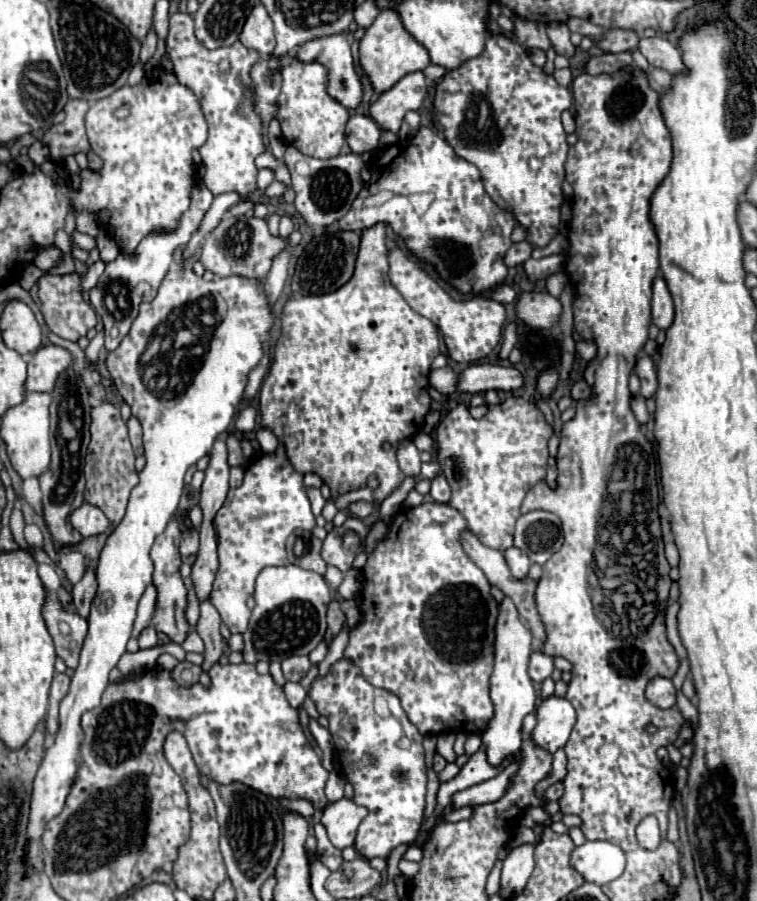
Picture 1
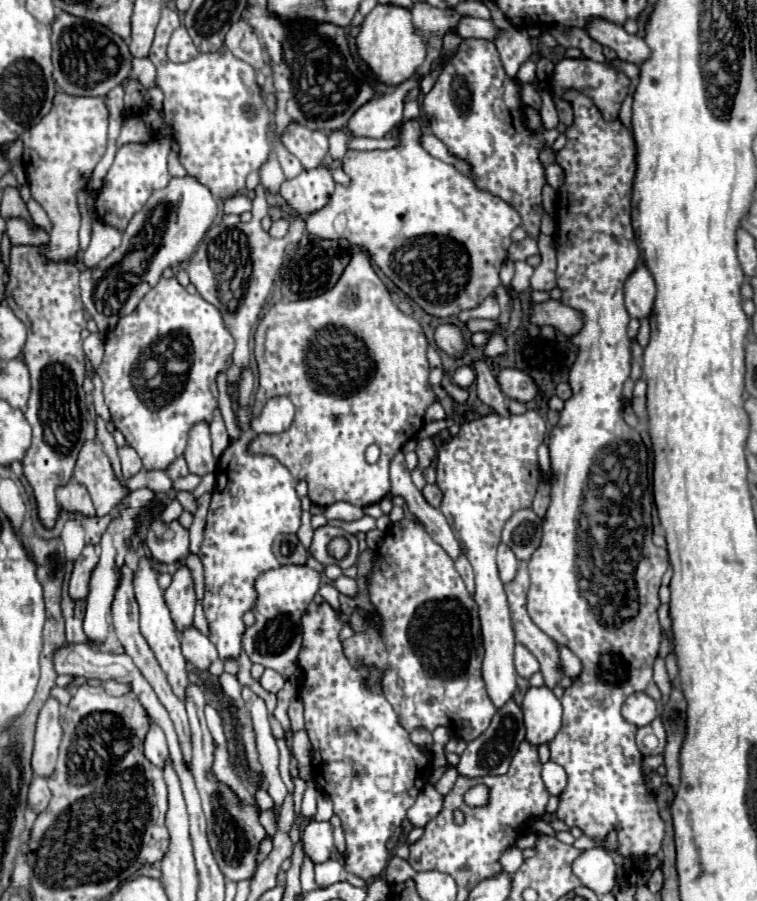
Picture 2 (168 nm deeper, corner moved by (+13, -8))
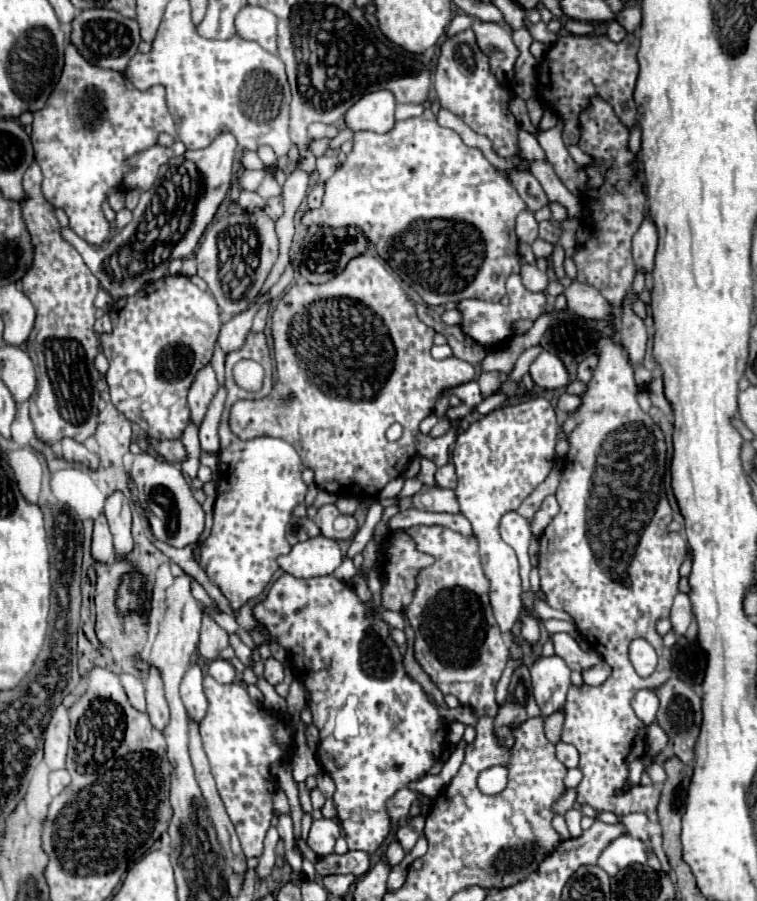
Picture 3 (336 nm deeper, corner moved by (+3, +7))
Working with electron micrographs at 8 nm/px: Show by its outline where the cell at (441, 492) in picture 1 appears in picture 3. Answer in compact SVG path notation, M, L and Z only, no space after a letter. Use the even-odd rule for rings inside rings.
M446 463L436 471L436 483L444 489L456 489L456 469L452 463Z

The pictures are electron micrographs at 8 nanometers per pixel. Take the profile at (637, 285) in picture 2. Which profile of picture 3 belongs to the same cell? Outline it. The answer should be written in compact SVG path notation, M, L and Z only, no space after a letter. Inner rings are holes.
M646 215L646 219L642 221L640 229L632 239L632 255L638 271L652 271L656 247L658 247L658 229L650 219L650 215Z

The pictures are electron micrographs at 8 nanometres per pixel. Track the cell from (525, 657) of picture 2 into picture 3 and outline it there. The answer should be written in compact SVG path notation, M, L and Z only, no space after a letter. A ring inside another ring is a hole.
M524 615L524 617L520 619L520 635L522 635L522 639L524 639L526 643L530 643L530 645L536 645L536 643L538 643L538 639L540 639L540 627L538 627L536 617Z

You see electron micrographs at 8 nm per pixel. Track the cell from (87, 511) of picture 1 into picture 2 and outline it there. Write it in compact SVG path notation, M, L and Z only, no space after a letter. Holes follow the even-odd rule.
M70 482L68 486L60 486L56 490L56 502L60 512L72 512L72 514L82 514L90 518L96 516L86 488L80 488L80 484L76 482Z

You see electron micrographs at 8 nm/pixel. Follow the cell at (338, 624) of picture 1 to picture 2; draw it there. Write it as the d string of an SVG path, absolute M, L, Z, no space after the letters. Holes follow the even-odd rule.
M316 594L312 604L308 604L302 616L302 650L298 656L300 676L300 696L304 702L306 730L312 742L312 776L314 782L326 792L334 802L334 812L342 820L342 830L346 836L346 870L358 874L364 880L378 878L388 864L388 840L396 834L408 808L416 802L420 788L426 786L428 754L410 742L408 732L398 724L398 716L388 704L380 688L380 672L374 668L354 670L342 652L342 642L338 638L342 622L330 604Z

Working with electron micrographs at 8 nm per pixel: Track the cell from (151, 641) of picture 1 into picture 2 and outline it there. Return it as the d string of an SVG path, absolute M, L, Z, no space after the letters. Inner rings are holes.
M124 568L124 580L120 580L120 588L116 592L116 604L112 604L112 626L114 626L114 632L116 632L116 638L120 640L120 644L124 646L126 654L132 656L134 664L138 666L138 670L142 672L142 676L150 682L150 686L154 688L154 692L158 694L160 702L166 706L172 722L174 722L174 728L180 736L180 744L182 744L182 752L184 752L184 760L190 760L192 758L192 744L190 744L190 728L188 728L188 716L186 716L186 708L184 708L184 700L178 698L166 678L166 672L160 668L154 652L150 650L148 642L144 640L144 636L140 634L138 630L138 604L136 604L136 598L134 598L134 592L132 592L132 570L130 568Z

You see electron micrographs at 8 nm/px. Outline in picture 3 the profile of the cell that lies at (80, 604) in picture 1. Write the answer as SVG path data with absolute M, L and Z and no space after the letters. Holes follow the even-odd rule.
M98 515L94 521L94 537L92 537L92 555L98 561L110 561L114 557L114 545L112 545L112 533L108 529L106 517Z

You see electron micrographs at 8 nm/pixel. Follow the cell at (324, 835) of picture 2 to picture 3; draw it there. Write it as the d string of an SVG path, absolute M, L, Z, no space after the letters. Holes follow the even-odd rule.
M318 819L310 827L310 835L306 839L308 847L320 855L332 853L336 839L340 837L340 825L336 819Z

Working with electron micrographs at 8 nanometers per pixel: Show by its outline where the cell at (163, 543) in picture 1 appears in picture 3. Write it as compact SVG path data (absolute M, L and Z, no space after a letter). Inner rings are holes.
M190 665L182 687L180 687L180 695L182 695L182 703L186 707L188 719L194 723L200 723L206 715L206 695L202 689L202 671L196 665Z

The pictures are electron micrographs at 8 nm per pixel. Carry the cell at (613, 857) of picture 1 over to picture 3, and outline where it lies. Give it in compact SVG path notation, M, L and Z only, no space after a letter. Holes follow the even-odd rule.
M622 835L618 839L614 839L600 855L598 865L610 875L614 877L614 873L618 873L620 869L626 869L634 863L640 865L650 865L652 869L660 869L660 861L658 857L650 851L650 845L646 841L634 839L632 835Z

